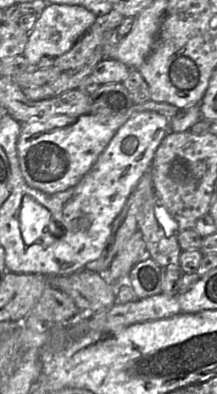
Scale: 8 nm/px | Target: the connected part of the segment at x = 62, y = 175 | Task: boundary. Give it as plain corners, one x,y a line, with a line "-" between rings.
149,100
134,104
126,112
101,117
93,114
80,116
57,115
46,120
22,124
17,141
20,169
26,183
46,193
59,193
76,186
90,171
116,131
134,115
153,111
172,117
180,110
172,104

